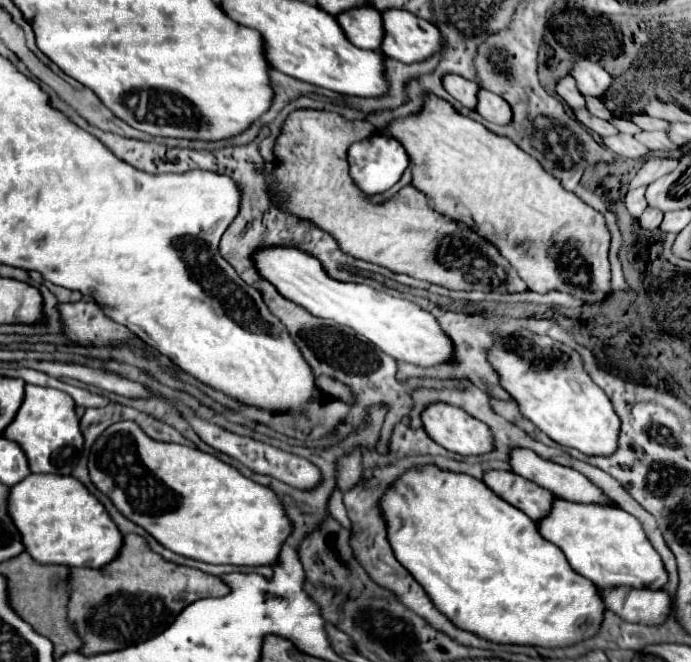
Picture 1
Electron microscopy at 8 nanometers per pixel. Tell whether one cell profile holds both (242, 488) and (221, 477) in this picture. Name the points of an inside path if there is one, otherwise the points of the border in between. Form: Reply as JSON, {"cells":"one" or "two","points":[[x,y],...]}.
{"cells":"one","points":[[229,481]]}

